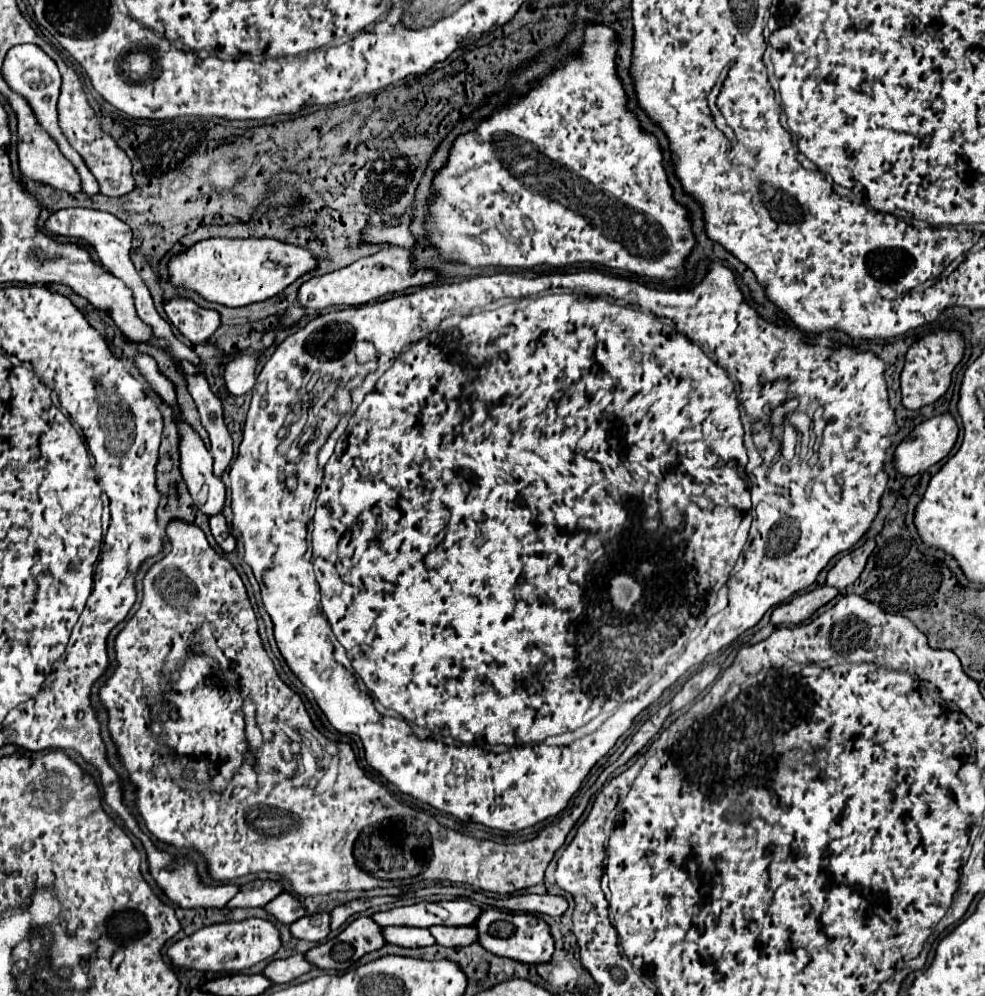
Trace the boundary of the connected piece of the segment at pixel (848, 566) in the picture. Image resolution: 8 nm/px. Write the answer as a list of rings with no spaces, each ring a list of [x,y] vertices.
[[[868,538],[860,548],[848,552],[846,556],[842,556],[842,558],[830,568],[828,578],[826,578],[826,584],[828,584],[828,586],[834,586],[834,588],[838,588],[838,590],[842,590],[842,588],[846,588],[848,584],[852,584],[852,582],[860,576],[860,572],[864,570],[866,560],[868,560],[868,556],[872,554],[874,546],[876,546],[874,540]]]

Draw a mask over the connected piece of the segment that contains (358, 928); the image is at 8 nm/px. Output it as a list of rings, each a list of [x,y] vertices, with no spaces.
[[[366,916],[352,920],[336,938],[318,944],[306,954],[306,960],[324,970],[348,970],[364,954],[384,946],[380,926]]]

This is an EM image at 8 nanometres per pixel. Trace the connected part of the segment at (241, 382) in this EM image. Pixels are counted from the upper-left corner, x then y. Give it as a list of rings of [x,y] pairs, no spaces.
[[[238,356],[232,362],[226,364],[224,380],[230,390],[230,394],[240,396],[254,388],[256,382],[256,356]]]

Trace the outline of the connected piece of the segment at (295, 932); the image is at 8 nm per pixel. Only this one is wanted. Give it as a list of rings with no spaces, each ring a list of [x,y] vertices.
[[[316,912],[310,916],[302,916],[300,920],[290,924],[290,934],[300,940],[320,942],[330,932],[330,916],[326,912]]]

